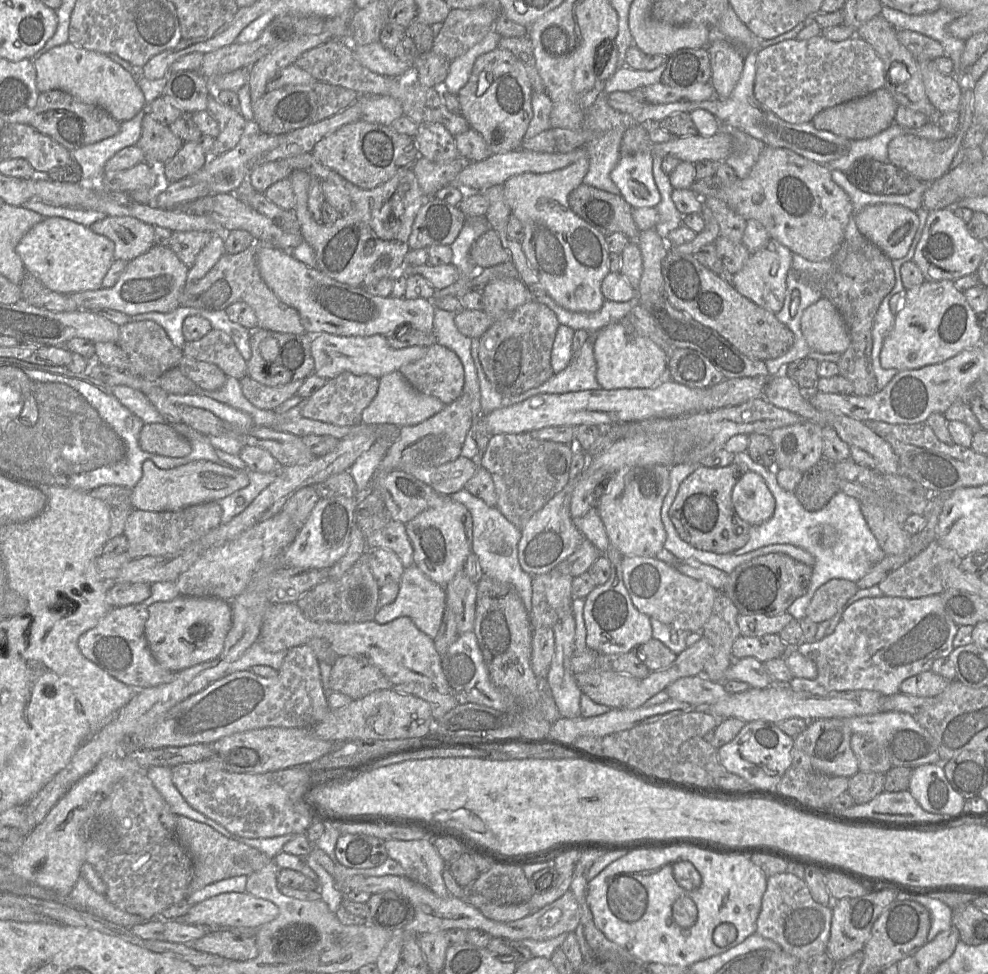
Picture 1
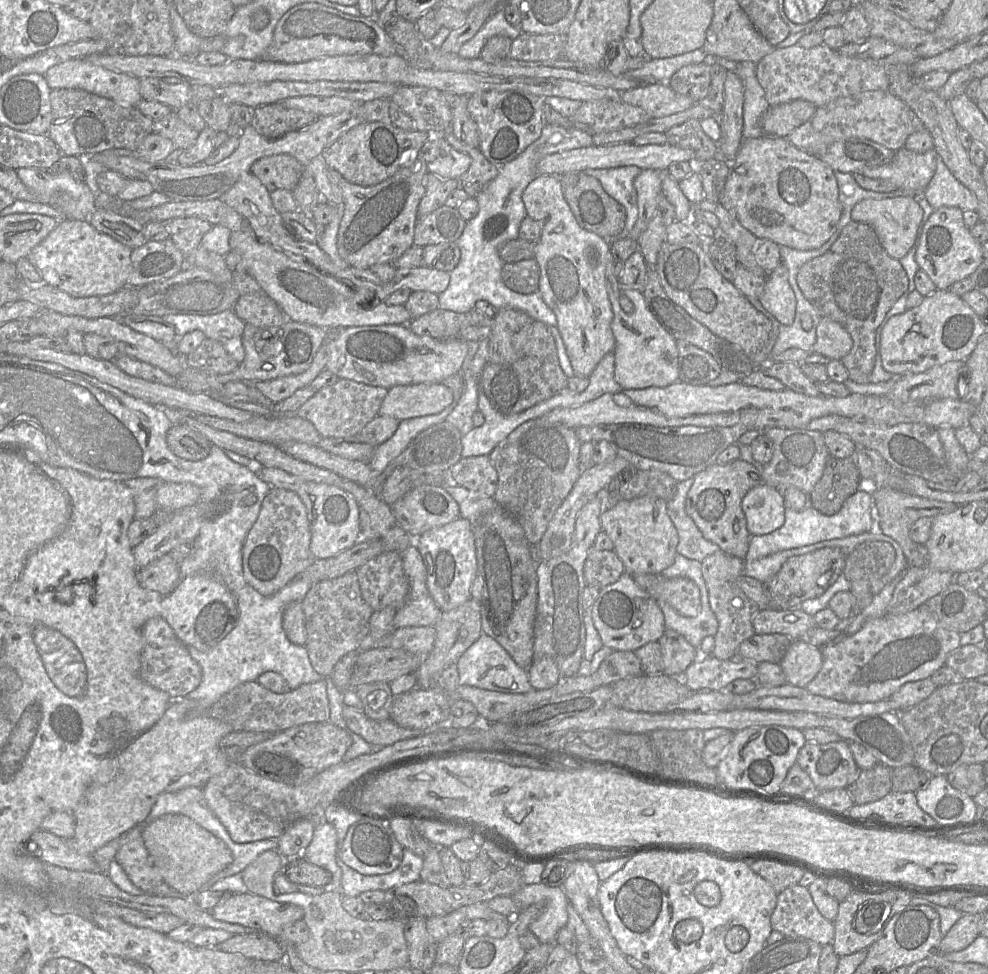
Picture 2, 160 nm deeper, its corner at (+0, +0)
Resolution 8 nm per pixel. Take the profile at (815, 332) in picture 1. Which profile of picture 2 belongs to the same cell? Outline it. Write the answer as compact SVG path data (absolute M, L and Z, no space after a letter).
M821 317L811 353L820 354L830 360L840 360L851 348L852 339L846 329L836 321Z

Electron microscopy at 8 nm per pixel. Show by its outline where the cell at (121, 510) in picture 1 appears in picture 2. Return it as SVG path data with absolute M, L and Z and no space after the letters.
M138 477L136 479L127 479L123 482L133 493L135 519L152 518L154 513L158 511L156 491L162 480L152 477Z

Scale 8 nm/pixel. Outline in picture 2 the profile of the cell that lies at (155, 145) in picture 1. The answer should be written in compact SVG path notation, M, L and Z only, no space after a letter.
M172 111L166 117L153 122L152 133L158 134L172 141L176 151L182 151L192 146L199 132L184 123L176 111Z

